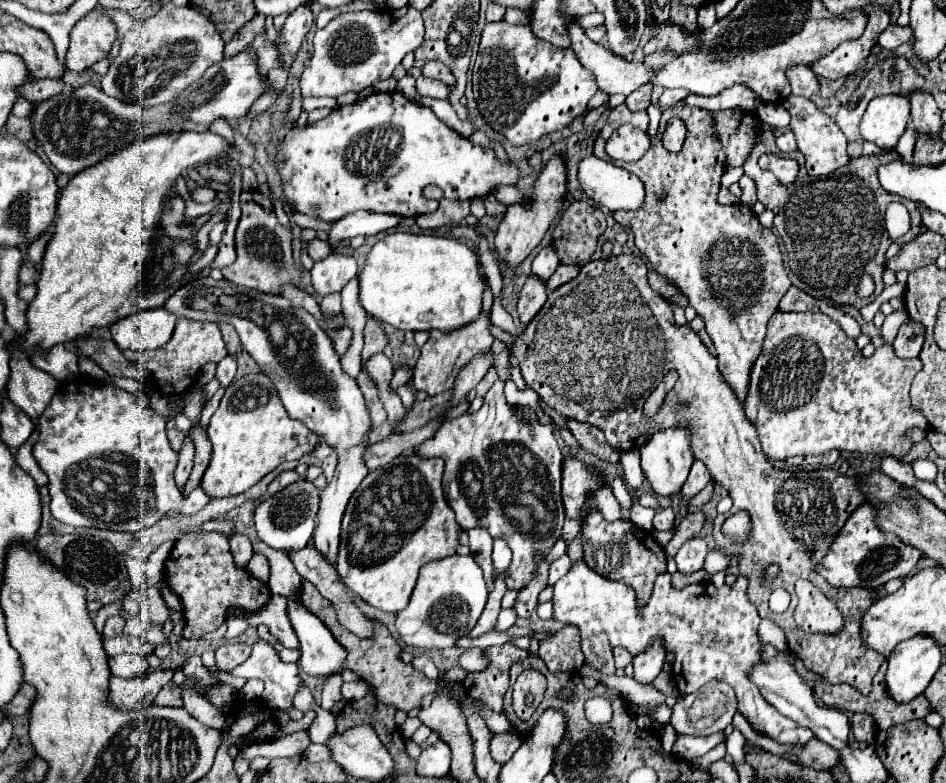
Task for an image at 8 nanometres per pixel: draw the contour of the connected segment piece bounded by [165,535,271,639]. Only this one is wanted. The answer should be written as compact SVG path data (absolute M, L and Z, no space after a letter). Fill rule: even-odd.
M189 535L177 539L177 545L165 563L165 575L167 583L171 583L171 589L181 597L185 607L185 639L199 639L205 633L217 629L225 621L229 607L253 611L271 599L269 585L255 579L245 569L239 569L233 561L231 551L195 553ZM197 591L201 591L203 595L197 595Z

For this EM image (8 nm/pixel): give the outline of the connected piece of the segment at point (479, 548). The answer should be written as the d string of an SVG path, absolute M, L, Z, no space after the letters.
M483 527L469 529L467 533L469 533L471 555L475 557L475 561L483 569L485 583L487 585L493 585L493 577L495 577L495 569L493 569L493 561L491 561L491 545L493 545L493 539L487 533L487 529L483 529Z

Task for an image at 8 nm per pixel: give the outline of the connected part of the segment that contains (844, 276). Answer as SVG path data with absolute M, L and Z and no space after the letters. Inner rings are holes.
M762 123L761 141L753 149L753 155L743 163L743 171L755 181L759 201L775 213L775 229L785 243L791 271L805 283L813 287L817 285L817 289L835 303L853 305L857 309L871 303L885 287L881 275L885 265L885 253L891 245L885 229L885 207L887 203L895 201L895 195L887 193L881 187L877 169L881 165L901 159L901 155L897 151L889 151L883 155L861 155L851 159L843 169L837 169L835 173L811 177L803 167L800 169L800 162L805 162L805 158L797 150L788 156L799 163L799 177L793 185L785 187L775 179L771 171L763 171L757 165L757 159L764 153L775 153L774 135L767 123ZM821 237L835 239L825 241ZM859 273L871 273L875 279L875 293L867 299L855 295Z

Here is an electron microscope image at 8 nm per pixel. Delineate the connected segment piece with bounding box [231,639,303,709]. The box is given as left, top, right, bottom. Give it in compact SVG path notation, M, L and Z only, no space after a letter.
M257 639L253 643L249 659L235 667L231 675L261 679L265 683L263 699L275 709L291 707L295 693L303 687L297 663L283 663L275 647L263 639Z

